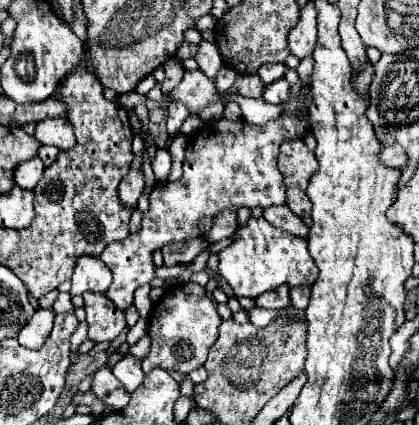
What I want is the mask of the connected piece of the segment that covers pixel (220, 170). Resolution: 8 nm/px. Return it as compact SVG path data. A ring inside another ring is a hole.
M306 90L304 94L298 94L294 100L290 100L282 112L282 116L278 120L272 120L264 126L256 126L256 124L248 124L246 120L210 120L206 122L192 138L186 150L186 162L184 162L184 176L178 182L170 182L170 184L156 184L152 194L150 194L150 210L144 214L142 218L142 230L138 234L128 236L122 242L112 242L108 244L108 248L104 248L104 252L100 254L100 260L112 270L112 286L106 292L106 298L112 300L120 310L128 310L134 302L134 290L142 284L150 284L150 280L154 278L154 262L152 262L152 252L162 248L168 242L180 242L180 240L188 240L188 238L196 238L196 236L206 236L208 230L212 228L212 218L226 210L226 208L268 208L272 204L286 204L286 188L282 184L282 176L280 170L276 166L276 158L278 158L278 148L282 142L292 140L292 138L302 138L308 132L308 114L304 116L304 120L300 120L296 114L300 110L308 112L310 106L310 90Z

